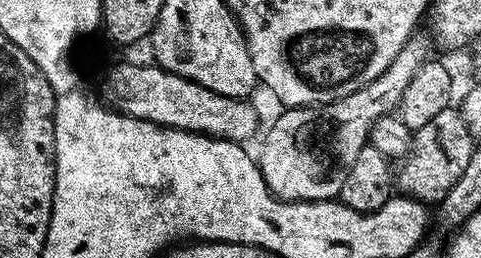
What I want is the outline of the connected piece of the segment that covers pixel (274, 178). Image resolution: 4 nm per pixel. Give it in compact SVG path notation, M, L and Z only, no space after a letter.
M414 34L403 46L403 50L399 50L399 54L395 54L395 62L391 62L391 66L387 66L387 70L383 70L383 74L379 74L379 78L375 78L375 82L371 82L363 90L359 90L355 94L351 94L347 98L337 100L334 104L322 104L311 108L285 108L273 120L273 125L269 128L269 133L265 136L265 141L261 144L261 156L259 152L259 163L261 173L267 182L267 186L272 190L273 195L278 200L302 200L303 202L315 202L316 200L336 200L340 197L343 190L343 181L347 179L347 170L351 170L352 164L355 162L355 157L359 155L359 150L363 150L369 144L369 131L377 119L381 116L390 115L400 105L403 98L403 90L407 90L407 86L411 86L411 78L415 78L415 74L419 74L419 70L425 65L426 60L430 59L431 40L428 35L420 36Z

